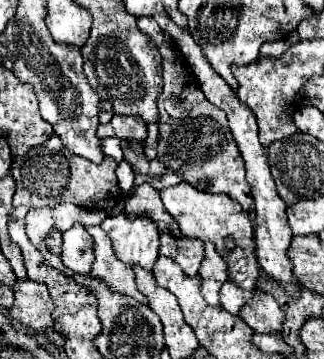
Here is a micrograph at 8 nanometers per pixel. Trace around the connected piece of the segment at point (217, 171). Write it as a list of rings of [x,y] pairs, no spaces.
[[[138,18],[138,28],[144,36],[148,36],[162,54],[162,68],[164,68],[164,88],[158,96],[158,112],[160,112],[160,140],[158,140],[158,154],[156,158],[164,164],[166,170],[176,172],[188,184],[208,182],[210,192],[226,194],[234,198],[246,212],[252,208],[252,194],[246,180],[244,160],[234,144],[234,138],[228,130],[226,114],[220,108],[214,108],[204,92],[198,86],[196,76],[190,72],[184,56],[178,52],[176,46],[168,44],[162,36],[162,28],[150,18]]]

